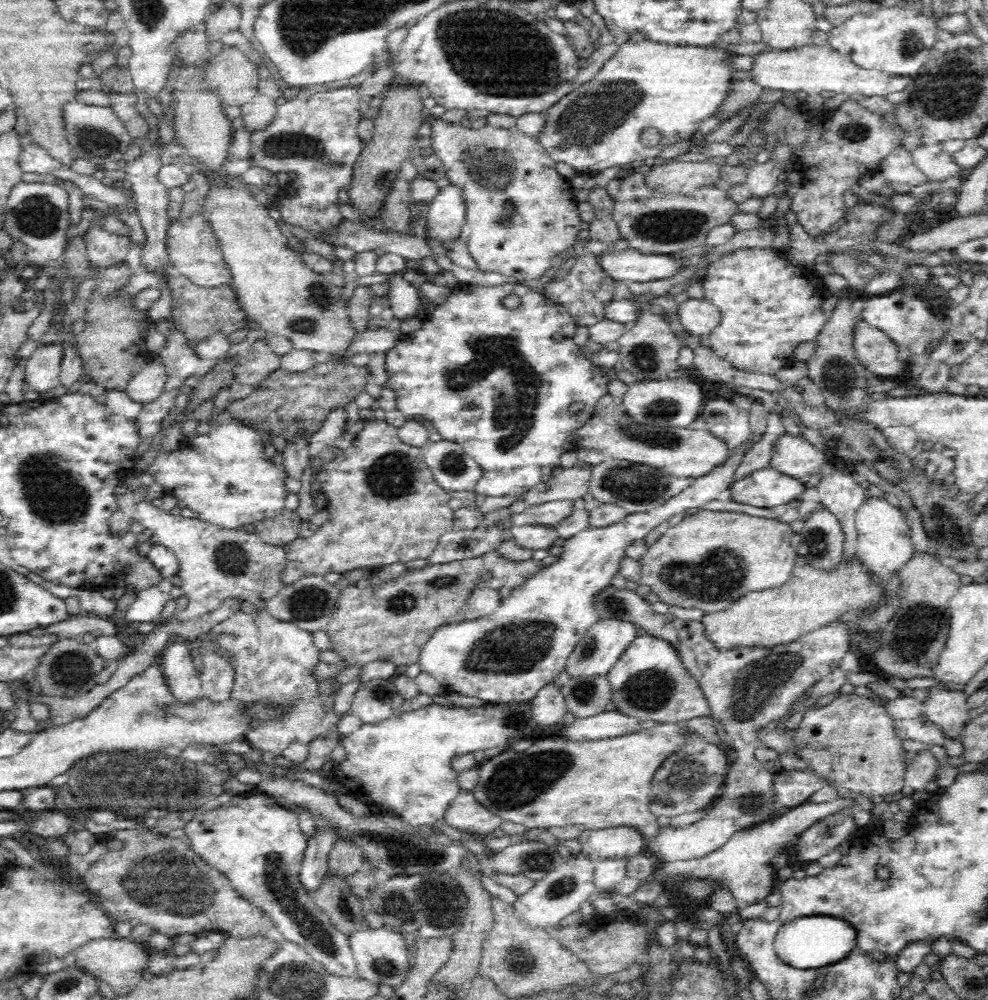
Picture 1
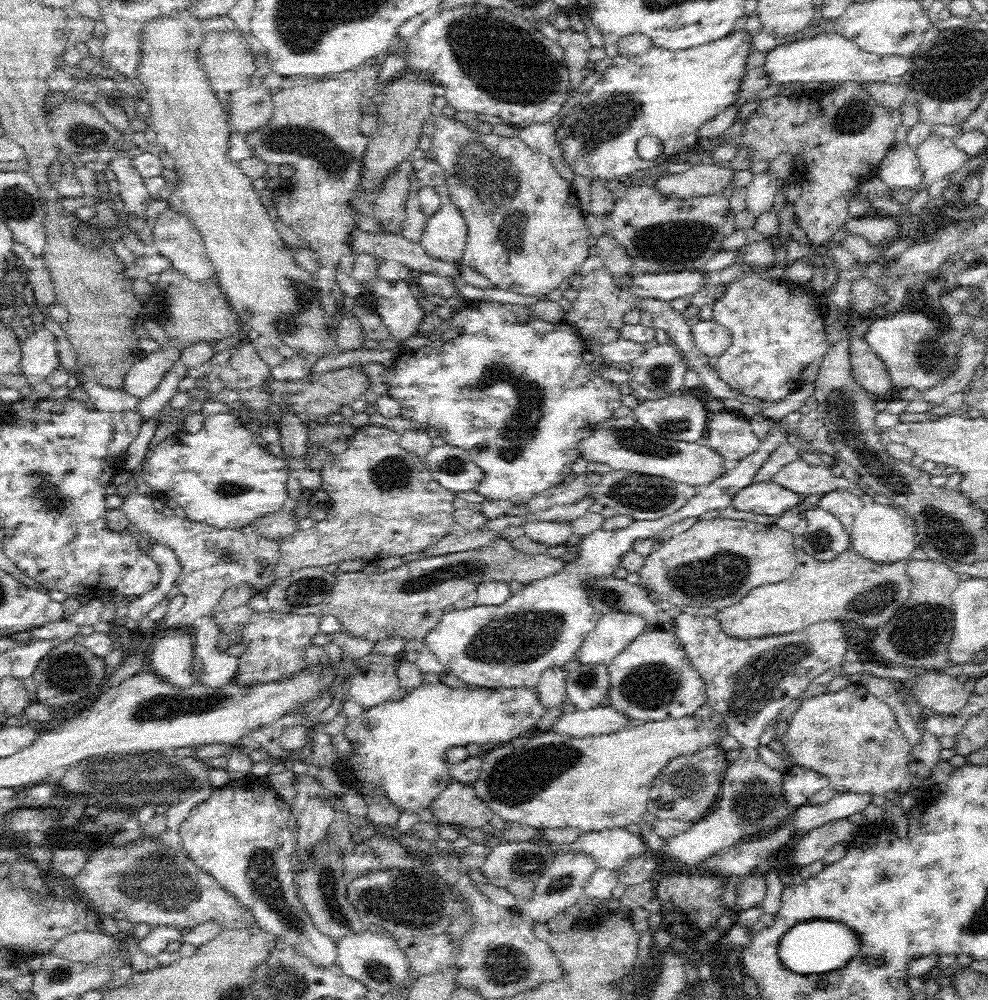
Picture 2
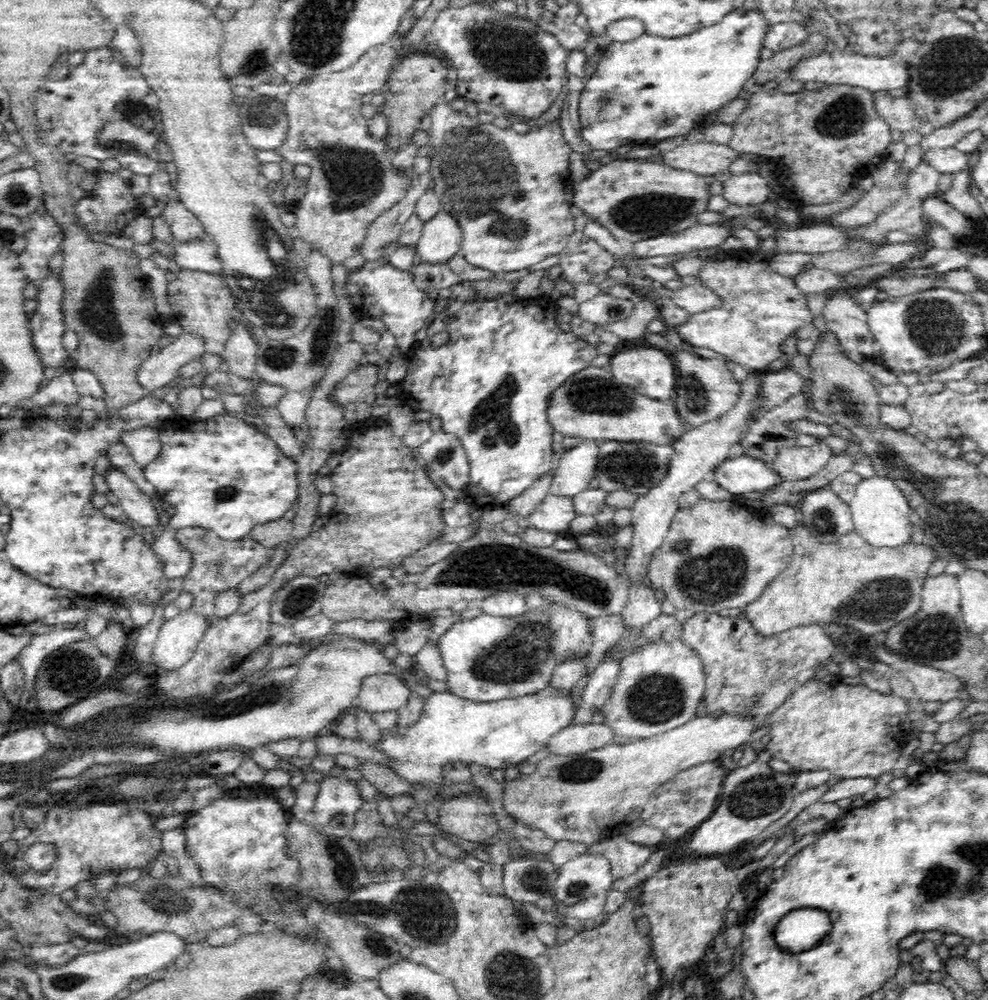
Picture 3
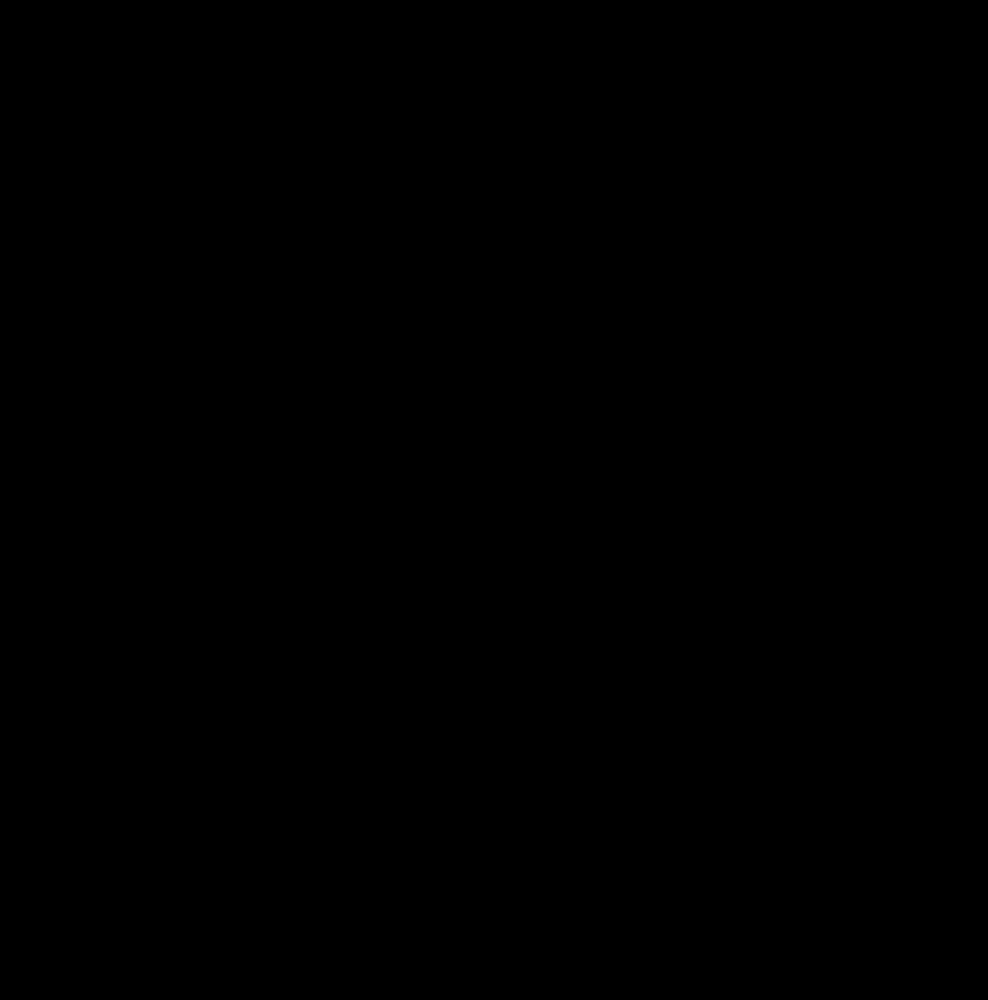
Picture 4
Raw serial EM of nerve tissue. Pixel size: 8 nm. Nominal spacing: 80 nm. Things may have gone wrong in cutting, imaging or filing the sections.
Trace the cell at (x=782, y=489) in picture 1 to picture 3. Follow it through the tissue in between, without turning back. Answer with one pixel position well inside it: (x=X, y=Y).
(x=745, y=474)

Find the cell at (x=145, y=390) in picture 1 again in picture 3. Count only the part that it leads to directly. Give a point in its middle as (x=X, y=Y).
(x=161, y=367)

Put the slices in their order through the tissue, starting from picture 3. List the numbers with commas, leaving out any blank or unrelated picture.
3, 2, 1

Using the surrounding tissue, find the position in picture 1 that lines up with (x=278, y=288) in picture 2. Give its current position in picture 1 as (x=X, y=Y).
(x=286, y=285)

